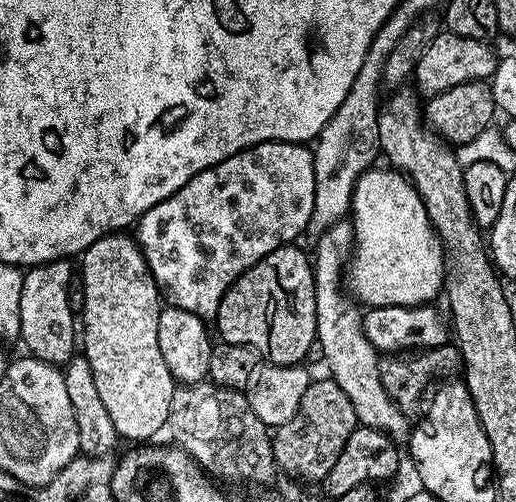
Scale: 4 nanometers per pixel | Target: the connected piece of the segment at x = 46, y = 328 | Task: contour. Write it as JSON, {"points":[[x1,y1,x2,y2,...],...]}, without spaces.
{"points":[[58,260,45,262,24,271,21,279,21,299,19,300,19,338,25,341,30,355,40,362,65,364,74,357,73,320,75,313,68,307,70,291,69,278,75,273,72,261]]}

